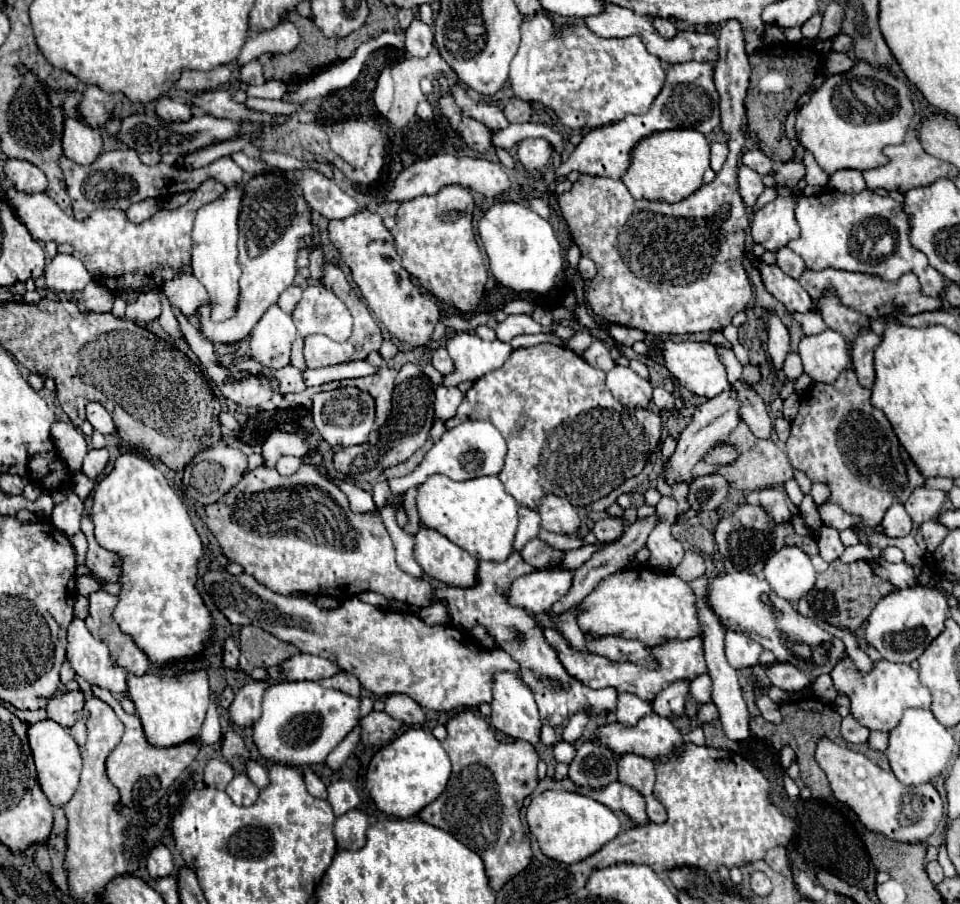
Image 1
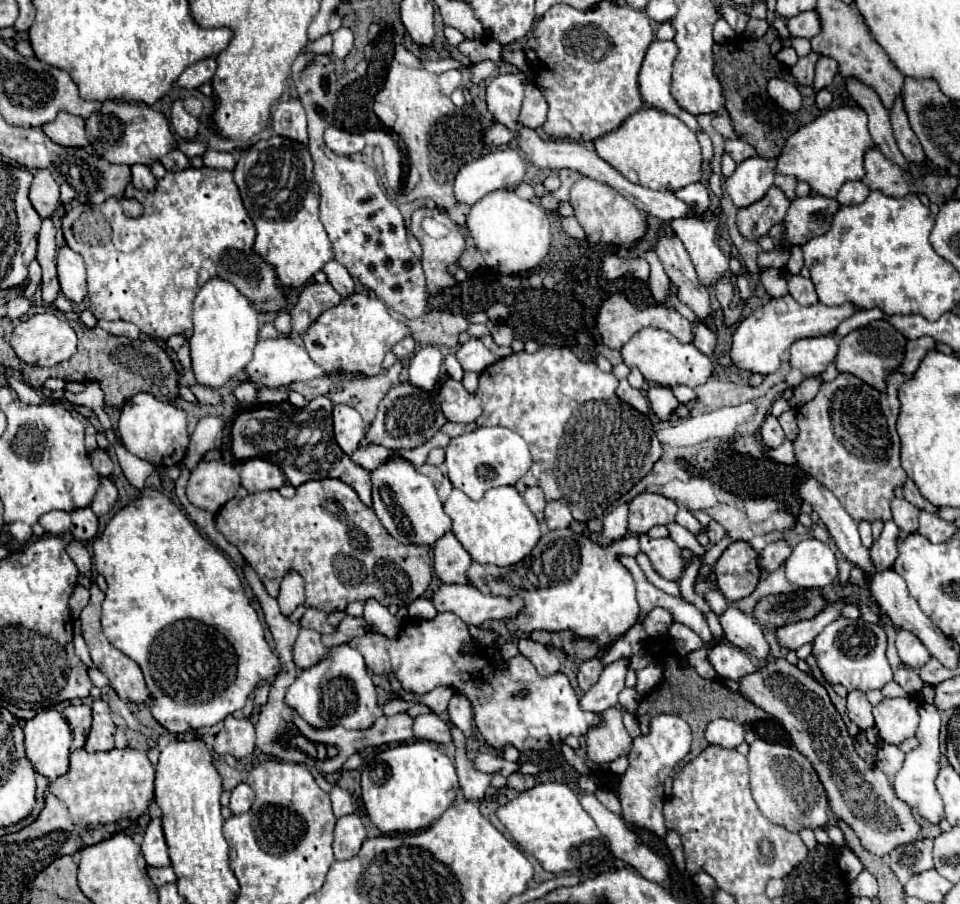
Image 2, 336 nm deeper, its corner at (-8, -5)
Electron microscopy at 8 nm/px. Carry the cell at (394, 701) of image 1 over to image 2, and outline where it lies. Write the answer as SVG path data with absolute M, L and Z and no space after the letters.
M433 712L421 714L415 718L413 734L419 740L429 740L429 742L437 742L437 744L449 744L451 742L449 726Z

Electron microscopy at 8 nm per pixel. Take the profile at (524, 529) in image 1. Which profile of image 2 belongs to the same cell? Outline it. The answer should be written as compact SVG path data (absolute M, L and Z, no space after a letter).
M533 486L533 488L525 490L523 498L525 498L525 502L527 502L529 510L533 512L533 516L535 516L539 522L543 522L543 510L545 510L545 498L543 498L543 490L541 490L541 488L537 488L537 486Z

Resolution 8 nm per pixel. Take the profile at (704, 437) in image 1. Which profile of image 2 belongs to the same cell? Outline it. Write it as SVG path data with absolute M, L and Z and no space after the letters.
M641 492L629 502L629 534L647 534L653 526L671 524L677 514L677 504L657 492Z

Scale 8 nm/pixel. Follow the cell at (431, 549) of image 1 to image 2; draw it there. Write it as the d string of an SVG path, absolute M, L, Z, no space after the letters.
M391 458L387 464L371 472L373 480L373 512L385 526L385 530L401 544L427 544L435 546L439 538L451 532L451 518L443 512L441 500L433 482L419 474L413 464L401 458Z

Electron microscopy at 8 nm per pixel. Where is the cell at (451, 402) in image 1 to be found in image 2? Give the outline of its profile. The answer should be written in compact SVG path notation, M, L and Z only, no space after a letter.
M447 378L439 388L439 404L447 420L451 422L475 422L481 414L481 406L475 394L469 394L461 382Z

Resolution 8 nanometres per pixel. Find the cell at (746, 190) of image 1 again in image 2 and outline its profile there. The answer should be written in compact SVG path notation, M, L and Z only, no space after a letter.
M761 156L747 158L737 166L733 176L727 178L727 194L731 196L737 208L745 208L773 186L773 170L767 166L767 160Z

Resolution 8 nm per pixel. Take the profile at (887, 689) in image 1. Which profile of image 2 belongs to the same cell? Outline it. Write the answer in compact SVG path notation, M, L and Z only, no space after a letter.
M917 696L905 698L885 698L873 706L875 726L887 744L899 744L913 736L919 724L921 700Z

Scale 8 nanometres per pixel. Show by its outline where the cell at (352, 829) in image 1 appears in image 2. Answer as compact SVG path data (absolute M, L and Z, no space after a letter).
M357 814L341 816L335 826L335 842L333 842L335 858L349 860L357 856L365 838L367 838L367 830Z

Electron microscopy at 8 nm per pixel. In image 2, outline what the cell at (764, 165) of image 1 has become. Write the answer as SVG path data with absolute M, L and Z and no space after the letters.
M735 138L735 140L727 140L725 142L725 152L739 164L739 162L743 162L743 160L747 160L747 158L753 158L753 156L757 156L757 152L755 152L755 148L753 146L749 146L747 142L743 142L741 138Z

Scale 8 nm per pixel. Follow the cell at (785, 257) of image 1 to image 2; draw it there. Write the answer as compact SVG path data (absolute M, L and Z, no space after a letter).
M801 274L789 276L789 294L803 306L817 302L817 292L815 292L813 282L809 278L803 278Z

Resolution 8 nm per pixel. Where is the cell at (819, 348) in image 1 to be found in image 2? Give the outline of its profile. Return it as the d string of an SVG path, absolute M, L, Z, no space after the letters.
M819 336L819 338L803 338L797 340L789 348L789 362L797 368L805 378L819 376L827 370L827 366L837 356L837 342L833 336Z

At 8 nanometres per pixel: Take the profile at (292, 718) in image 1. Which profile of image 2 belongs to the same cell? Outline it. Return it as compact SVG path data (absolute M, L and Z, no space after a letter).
M347 644L331 648L329 654L329 658L297 676L297 680L287 688L285 704L313 728L343 726L349 730L359 730L373 726L375 718L381 716L383 710L377 704L377 692L365 668L363 656Z

